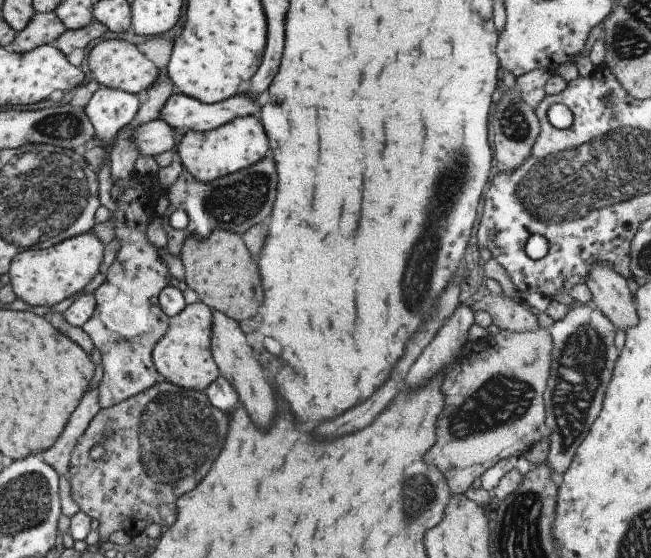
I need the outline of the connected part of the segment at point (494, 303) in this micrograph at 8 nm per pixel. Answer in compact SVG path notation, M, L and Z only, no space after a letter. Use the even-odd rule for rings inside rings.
M491 294L470 305L473 311L485 310L502 331L533 333L540 329L537 316L519 299Z

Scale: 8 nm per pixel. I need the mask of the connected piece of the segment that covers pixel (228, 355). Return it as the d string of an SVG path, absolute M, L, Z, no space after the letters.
M211 309L211 353L218 365L220 374L224 378L228 378L230 384L234 384L234 388L240 394L240 402L246 406L246 410L250 412L250 418L254 420L254 424L258 424L258 428L266 428L272 424L274 418L274 390L268 384L262 366L256 362L254 352L246 340L246 334L240 330L238 322L234 322L229 316L226 316L219 310Z

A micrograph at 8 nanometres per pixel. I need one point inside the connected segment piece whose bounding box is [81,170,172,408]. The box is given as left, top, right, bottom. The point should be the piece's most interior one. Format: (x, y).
(127, 322)

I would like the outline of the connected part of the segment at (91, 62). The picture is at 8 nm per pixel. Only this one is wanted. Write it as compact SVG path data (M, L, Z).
M107 39L98 42L88 54L88 68L94 80L104 87L138 94L148 90L157 80L160 70L138 46L124 40Z

